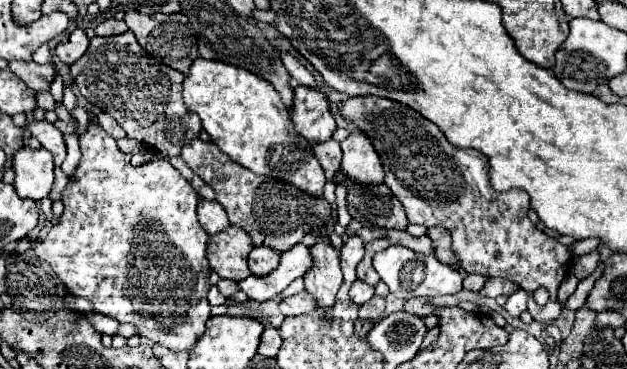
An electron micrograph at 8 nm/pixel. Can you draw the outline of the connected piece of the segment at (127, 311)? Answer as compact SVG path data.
M90 124L88 132L80 136L80 148L82 148L82 158L80 158L74 174L70 176L68 186L62 192L64 214L62 214L60 222L50 228L46 240L34 246L36 256L40 260L46 260L54 268L54 272L58 274L58 278L62 280L62 284L68 288L70 294L82 296L82 298L90 300L92 302L92 312L110 316L110 318L118 320L120 324L128 322L128 324L132 324L136 328L136 332L140 336L144 336L144 338L148 338L148 340L152 340L156 344L162 344L162 346L166 346L166 348L170 348L174 352L182 352L182 350L190 352L194 348L198 336L206 330L206 320L212 316L210 314L212 306L206 300L206 294L210 290L210 282L208 282L210 266L208 266L208 260L206 260L206 240L208 240L208 234L206 234L206 230L202 230L202 226L198 222L198 216L196 216L196 206L198 206L198 194L196 194L196 190L166 160L150 160L150 162L146 162L142 166L132 166L124 158L122 150L116 146L116 140L112 136L108 136L100 126Z

